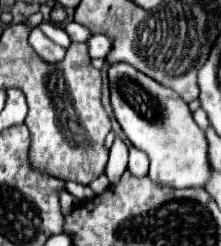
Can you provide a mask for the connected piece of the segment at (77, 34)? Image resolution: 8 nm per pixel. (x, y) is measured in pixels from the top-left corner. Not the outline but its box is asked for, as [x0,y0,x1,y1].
[64,21,92,41]

